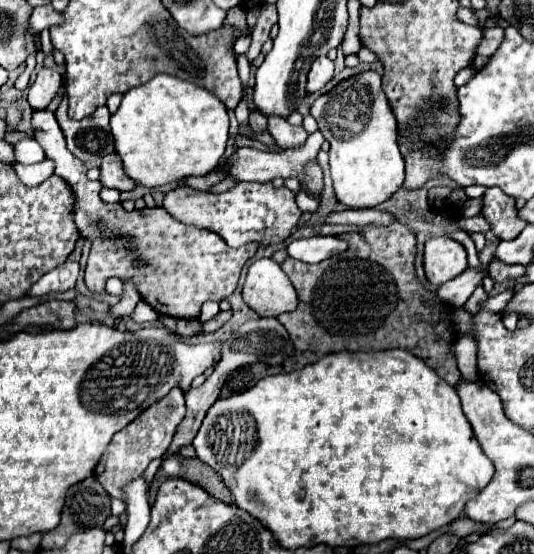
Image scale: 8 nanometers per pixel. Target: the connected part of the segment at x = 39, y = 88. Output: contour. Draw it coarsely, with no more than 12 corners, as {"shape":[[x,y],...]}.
{"shape":[[43,67],[29,87],[29,105],[47,109],[63,85],[55,69]]}

